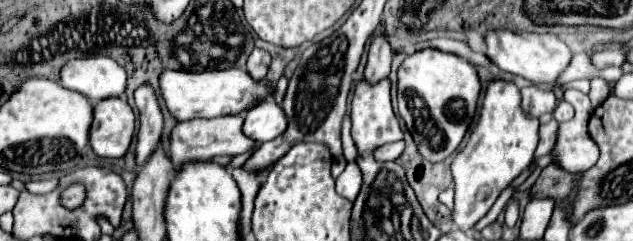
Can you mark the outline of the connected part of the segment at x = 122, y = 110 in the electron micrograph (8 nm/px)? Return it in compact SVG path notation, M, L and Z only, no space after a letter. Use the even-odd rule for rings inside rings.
M124 97L104 99L94 107L90 145L98 157L120 159L130 149L136 115Z

